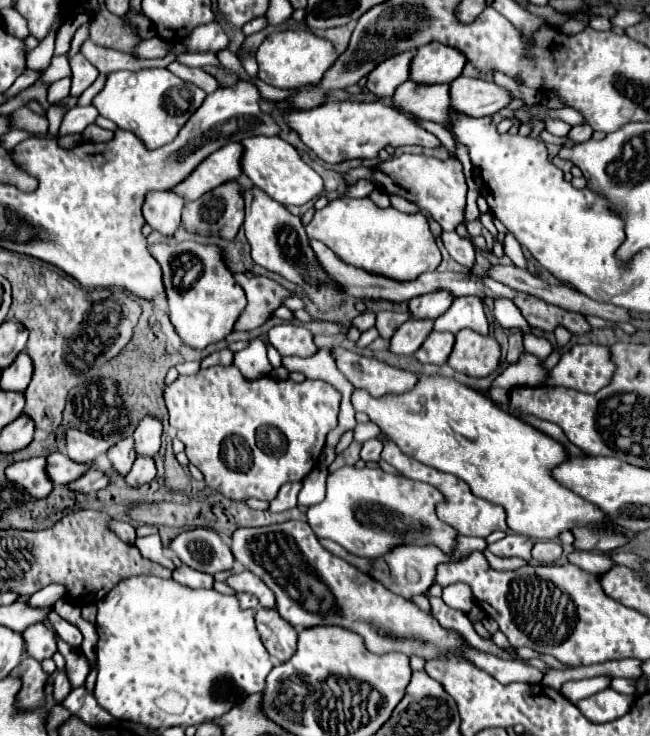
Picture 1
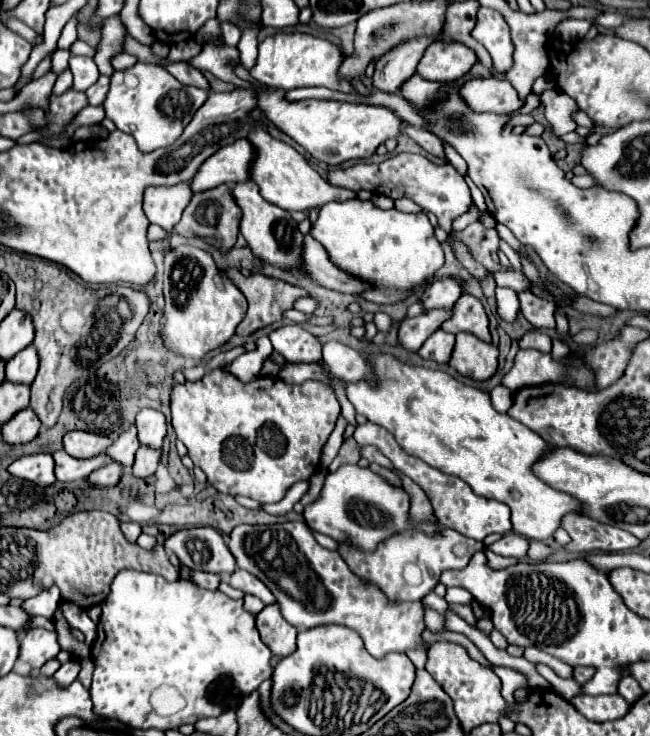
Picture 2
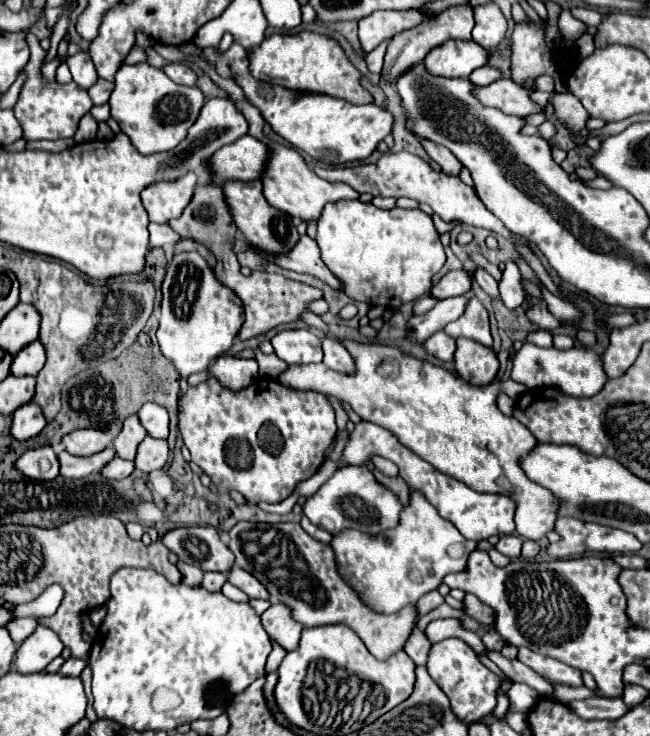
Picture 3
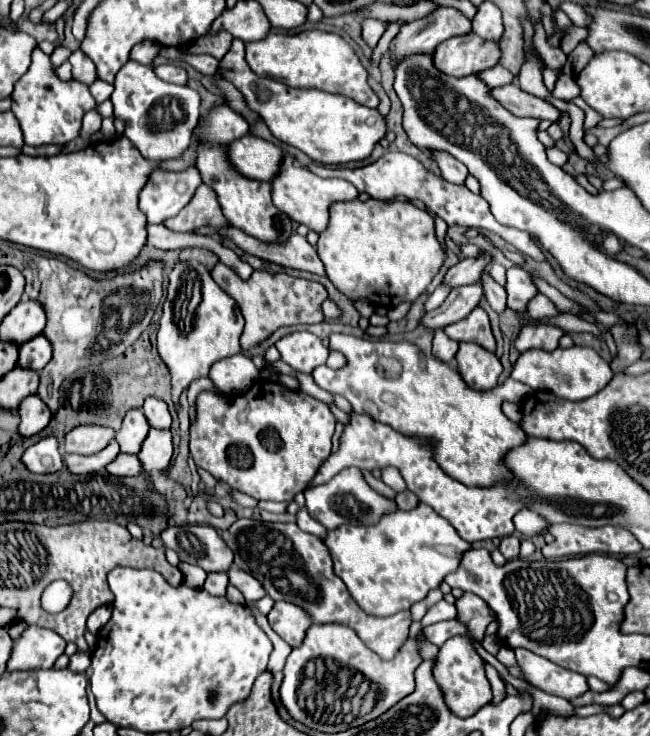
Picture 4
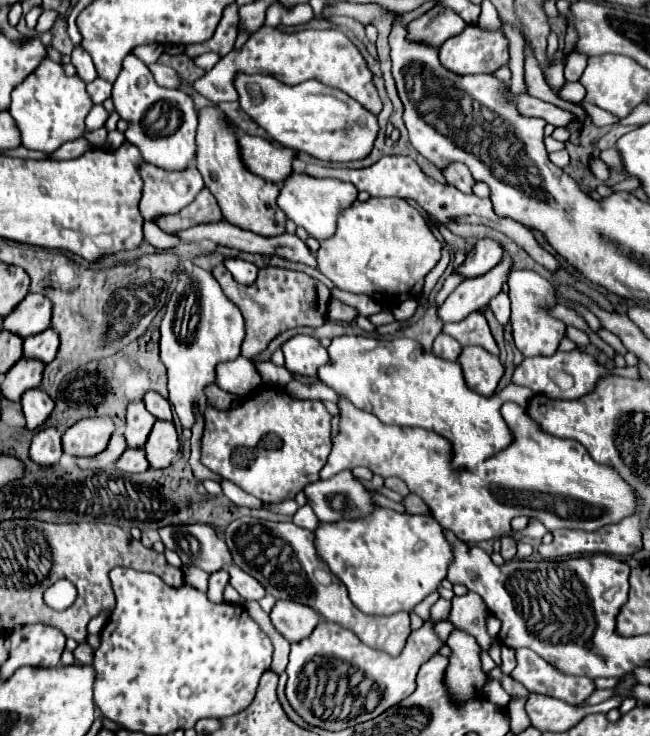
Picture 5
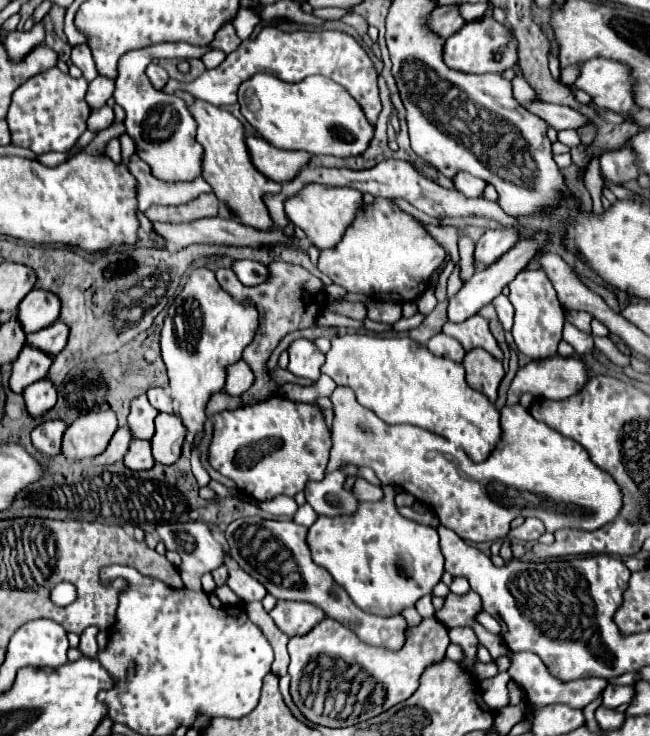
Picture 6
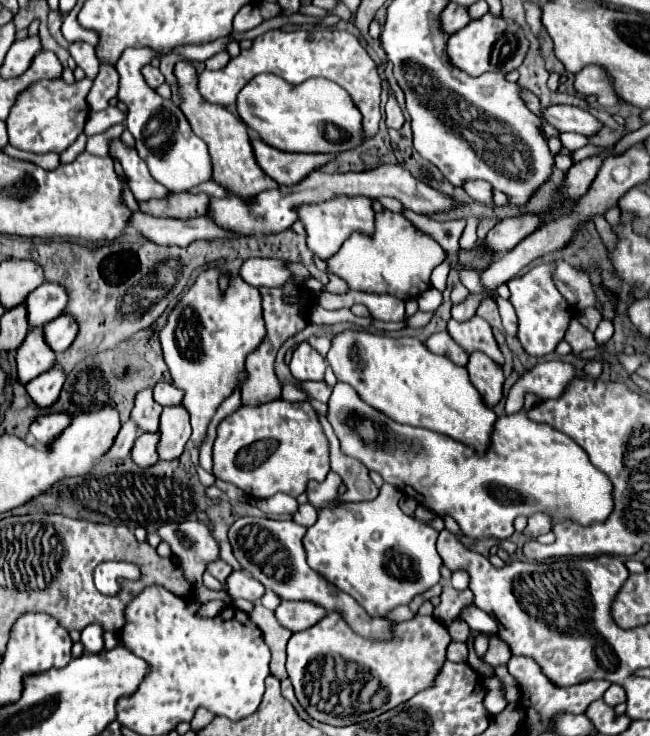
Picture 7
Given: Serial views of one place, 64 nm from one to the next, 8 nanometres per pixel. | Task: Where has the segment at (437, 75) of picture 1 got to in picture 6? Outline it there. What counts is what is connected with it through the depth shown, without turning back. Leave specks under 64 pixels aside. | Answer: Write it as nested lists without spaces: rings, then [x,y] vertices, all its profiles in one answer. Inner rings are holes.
[[[496,20],[468,22],[460,32],[450,36],[444,44],[444,62],[452,70],[458,70],[458,72],[468,72],[468,74],[498,72],[500,74],[500,72],[512,68],[512,64],[516,60],[518,60],[518,42]]]

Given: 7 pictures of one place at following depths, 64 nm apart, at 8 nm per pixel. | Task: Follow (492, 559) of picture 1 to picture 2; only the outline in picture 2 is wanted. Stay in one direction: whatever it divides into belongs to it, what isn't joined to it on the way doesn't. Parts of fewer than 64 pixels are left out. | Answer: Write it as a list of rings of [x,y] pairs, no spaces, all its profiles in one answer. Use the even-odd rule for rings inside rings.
[[[486,548],[484,552],[486,552],[486,558],[488,558],[488,564],[490,564],[494,570],[504,570],[504,568],[510,568],[510,566],[514,566],[514,564],[520,562],[518,558],[504,558],[504,556],[498,556],[498,554],[490,552],[488,548]]]

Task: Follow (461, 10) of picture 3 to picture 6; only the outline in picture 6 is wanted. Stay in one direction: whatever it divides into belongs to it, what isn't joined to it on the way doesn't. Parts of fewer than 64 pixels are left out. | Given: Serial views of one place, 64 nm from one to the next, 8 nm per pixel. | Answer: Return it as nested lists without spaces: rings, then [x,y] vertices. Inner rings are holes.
[[[438,6],[428,14],[428,28],[432,28],[432,32],[444,40],[456,34],[464,24],[466,22],[458,14],[456,6]]]

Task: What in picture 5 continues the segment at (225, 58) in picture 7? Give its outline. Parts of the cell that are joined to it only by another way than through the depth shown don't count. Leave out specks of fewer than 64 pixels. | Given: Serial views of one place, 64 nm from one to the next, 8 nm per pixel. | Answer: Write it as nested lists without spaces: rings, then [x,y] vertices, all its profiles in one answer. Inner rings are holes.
[[[210,52],[210,54],[202,54],[202,56],[194,58],[194,64],[196,64],[198,68],[202,68],[204,72],[208,72],[208,70],[212,70],[212,68],[216,66],[218,60],[220,60],[220,56],[214,54],[214,52]]]

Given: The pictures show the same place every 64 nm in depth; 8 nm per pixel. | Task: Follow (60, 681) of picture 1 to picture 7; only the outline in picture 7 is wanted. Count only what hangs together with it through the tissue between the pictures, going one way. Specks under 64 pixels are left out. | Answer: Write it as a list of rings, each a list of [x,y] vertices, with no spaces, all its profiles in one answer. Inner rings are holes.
[[[90,624],[82,630],[82,638],[80,642],[84,644],[84,650],[86,652],[92,652],[92,654],[100,654],[102,652],[102,628],[98,624]]]

